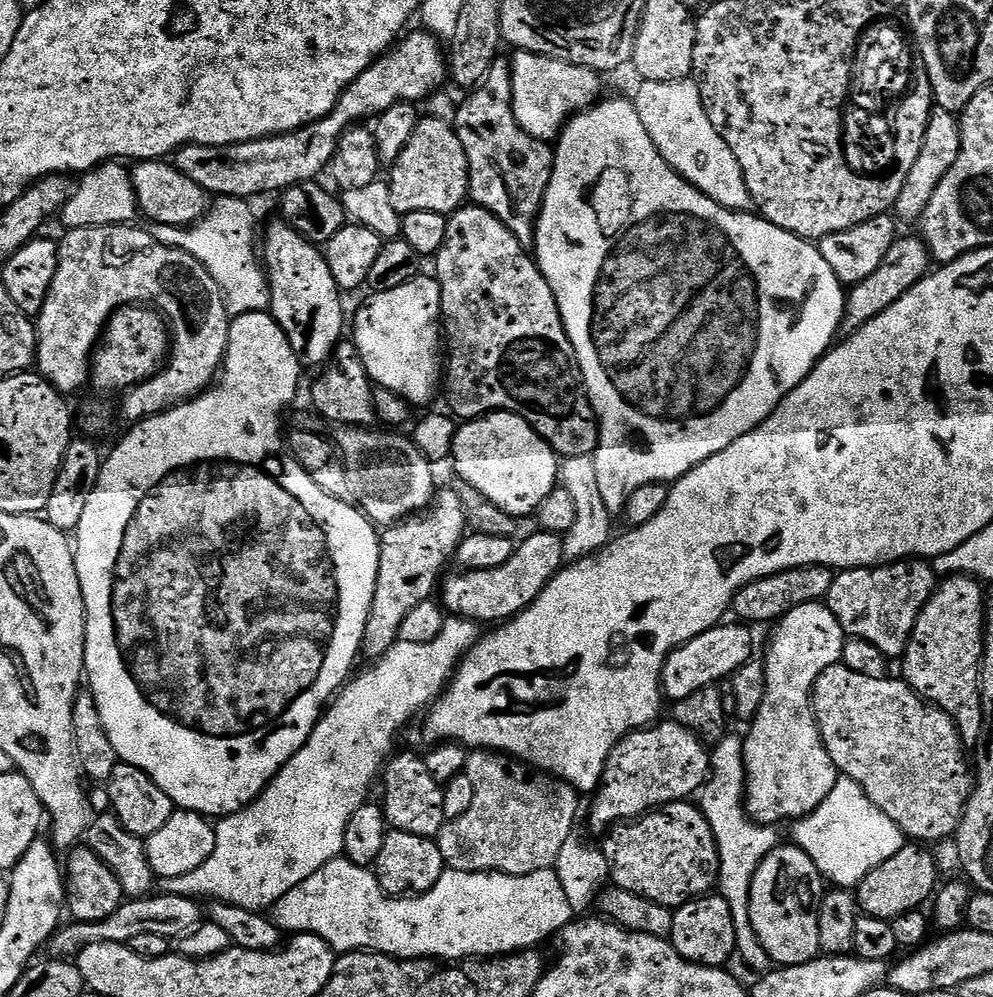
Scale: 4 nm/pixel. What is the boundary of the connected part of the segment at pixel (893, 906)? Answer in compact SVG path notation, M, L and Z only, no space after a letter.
M908 842L905 843L904 848L902 850L898 850L898 854L894 854L894 858L886 858L886 862L882 862L882 866L878 866L874 870L870 872L866 876L866 878L862 878L862 882L855 889L856 899L858 901L858 907L865 916L873 916L874 918L882 918L883 920L893 920L894 918L898 918L898 914L906 914L907 912L914 912L925 907L924 903L931 901L933 899L934 893L937 891L938 883L936 884L936 879L939 878L940 872L936 869L936 860L932 857L931 847L925 846L920 842Z

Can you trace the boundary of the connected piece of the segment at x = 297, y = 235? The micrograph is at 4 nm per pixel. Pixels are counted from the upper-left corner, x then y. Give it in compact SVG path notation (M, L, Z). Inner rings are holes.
M288 222L272 224L268 228L268 241L263 241L262 254L266 259L266 271L270 283L270 314L286 334L290 346L305 365L319 369L333 359L336 347L345 339L344 304L340 301L342 290L330 274L328 257Z

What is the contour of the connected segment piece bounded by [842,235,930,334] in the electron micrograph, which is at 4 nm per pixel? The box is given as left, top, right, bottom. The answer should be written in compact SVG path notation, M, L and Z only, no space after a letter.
M901 235L890 246L890 254L882 258L882 266L870 274L870 278L862 278L862 282L851 285L847 289L846 299L844 301L844 323L842 325L845 333L851 334L857 332L866 322L870 322L882 310L894 306L902 294L906 294L919 280L923 280L930 271L930 253L928 245L919 235L904 236Z

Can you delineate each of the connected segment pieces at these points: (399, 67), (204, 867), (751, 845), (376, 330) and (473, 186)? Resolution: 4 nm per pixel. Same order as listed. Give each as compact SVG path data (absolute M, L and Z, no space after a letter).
M409 31L391 51L371 64L341 94L334 110L330 110L330 114L326 114L321 120L293 132L284 132L281 136L263 136L260 140L247 140L241 144L187 144L175 153L176 169L186 174L186 178L194 178L198 186L202 186L216 198L253 198L252 196L264 196L267 192L280 194L296 184L315 181L320 176L319 172L328 163L336 160L342 134L361 122L368 122L382 115L398 102L427 101L445 87L444 80L446 84L450 76L450 64L446 59L445 49L444 52L440 49L441 41L431 32L419 31Z
M449 615L442 626L442 634L438 634L438 638L434 638L434 642L398 642L390 649L385 656L375 661L360 677L349 679L347 683L341 687L338 695L327 705L326 711L321 715L319 722L316 724L315 730L310 734L310 738L302 745L294 754L294 758L290 758L290 762L283 770L276 775L273 780L268 783L267 788L261 792L259 798L254 803L243 808L241 812L235 812L233 816L223 817L215 825L217 842L213 854L198 866L192 873L182 874L180 877L172 879L161 879L158 884L161 893L173 892L175 896L190 896L193 898L205 898L204 896L213 896L213 901L222 904L233 904L239 908L246 910L271 909L286 894L290 894L290 890L294 890L294 886L298 886L298 882L306 882L306 878L310 878L310 874L314 874L318 870L322 870L327 864L337 859L343 853L344 843L346 842L346 826L350 826L350 818L354 818L354 810L358 810L363 804L369 803L370 796L368 791L372 788L372 783L377 783L378 777L381 775L382 769L385 767L386 761L393 755L392 747L396 744L396 735L415 718L416 715L423 713L433 702L440 699L444 695L451 679L456 675L460 661L476 647L482 636L482 628L475 620L466 620L463 616Z
M729 734L719 741L710 752L710 775L708 783L702 789L698 807L710 822L714 830L716 845L720 851L719 891L730 902L736 926L736 950L739 959L744 959L756 974L771 972L774 965L769 960L762 942L756 937L752 928L749 904L752 894L752 880L758 866L778 846L777 829L772 826L761 826L749 815L746 807L746 785L748 771L744 769L745 741L735 734Z
M421 274L415 280L398 286L398 290L375 293L372 301L356 316L354 339L360 357L373 385L396 392L410 404L428 404L436 396L436 387L442 384L442 317L440 314L440 281Z
M498 58L481 84L471 89L468 96L456 110L454 127L468 159L468 191L473 205L490 210L512 231L521 242L533 239L540 207L544 204L544 195L548 183L552 180L552 161L554 152L543 140L535 140L514 118L512 109L512 65L507 59Z

